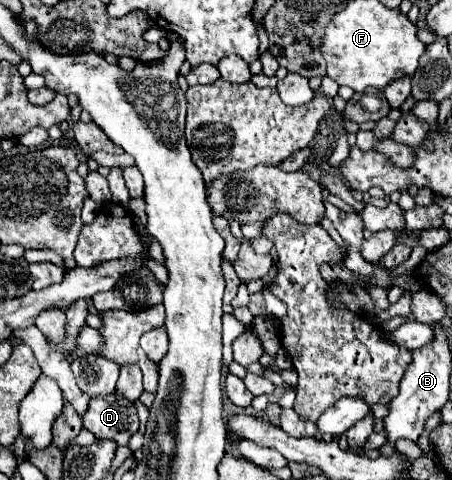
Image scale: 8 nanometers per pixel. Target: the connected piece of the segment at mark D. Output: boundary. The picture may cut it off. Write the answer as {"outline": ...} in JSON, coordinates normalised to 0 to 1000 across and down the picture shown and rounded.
{"outline":[[[241,821],[201,829],[192,858],[184,863],[184,888],[210,904],[210,913],[254,917],[277,929],[303,900],[308,875],[294,838],[272,825]]]}

